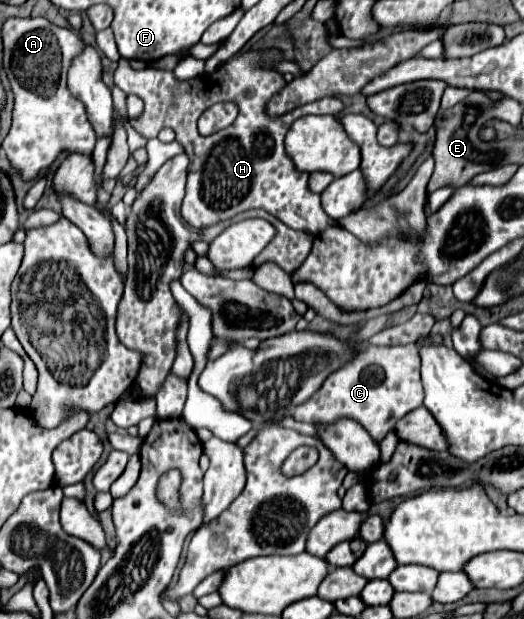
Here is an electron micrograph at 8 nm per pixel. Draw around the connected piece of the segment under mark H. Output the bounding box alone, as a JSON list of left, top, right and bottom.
[115,49,343,235]

